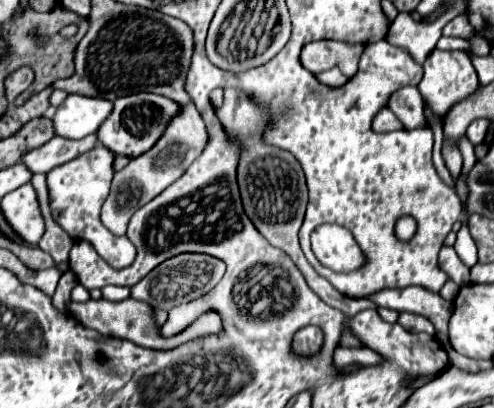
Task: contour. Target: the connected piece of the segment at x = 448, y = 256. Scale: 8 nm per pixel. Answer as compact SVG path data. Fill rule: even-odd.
M442 247L438 265L456 285L464 287L464 285L470 283L470 269L460 261L460 257L454 251L454 247Z

